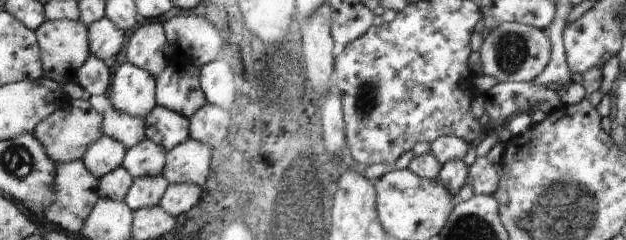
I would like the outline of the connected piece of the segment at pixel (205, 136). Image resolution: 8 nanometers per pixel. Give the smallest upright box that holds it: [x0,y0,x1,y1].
[190,103,230,149]

